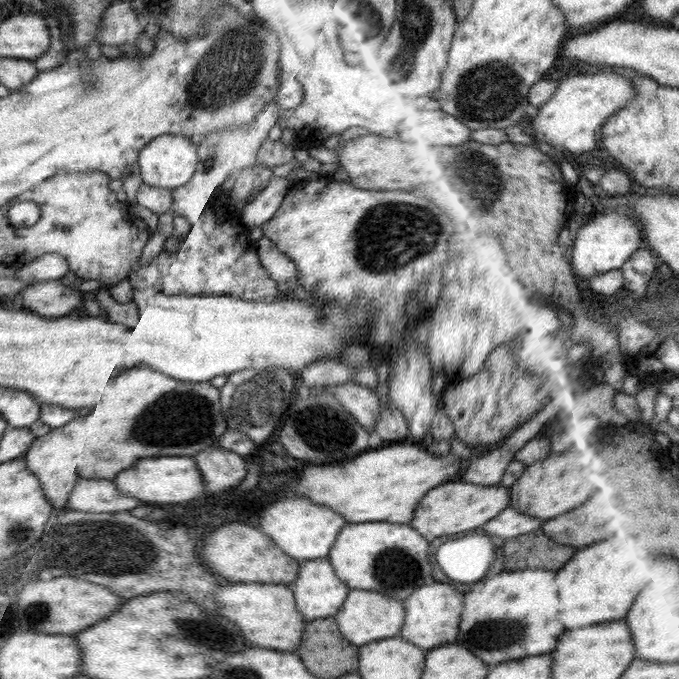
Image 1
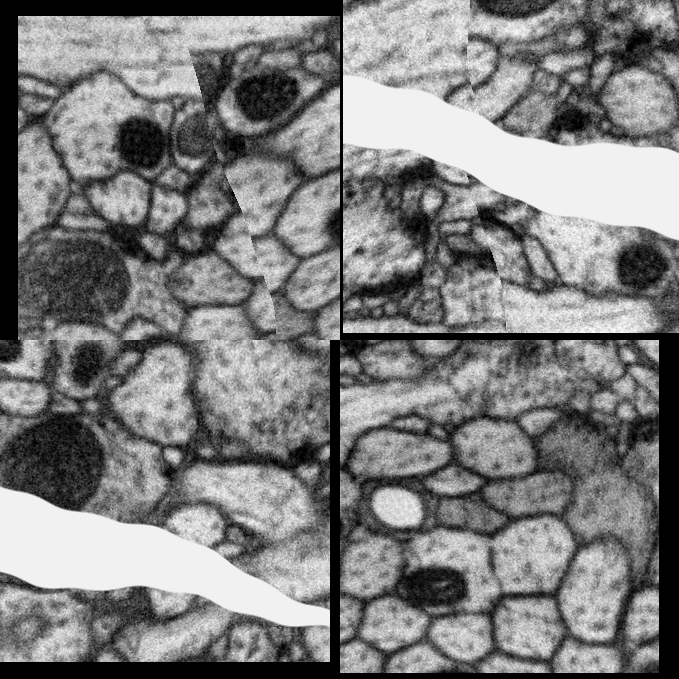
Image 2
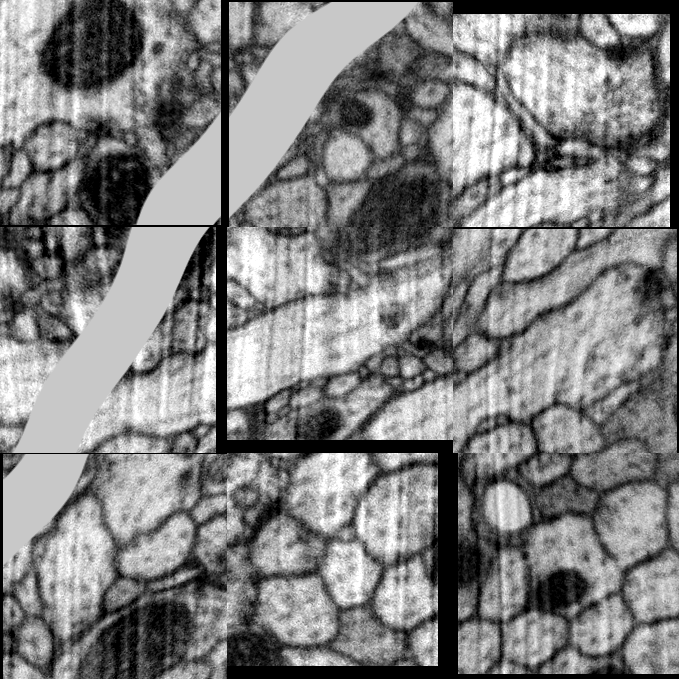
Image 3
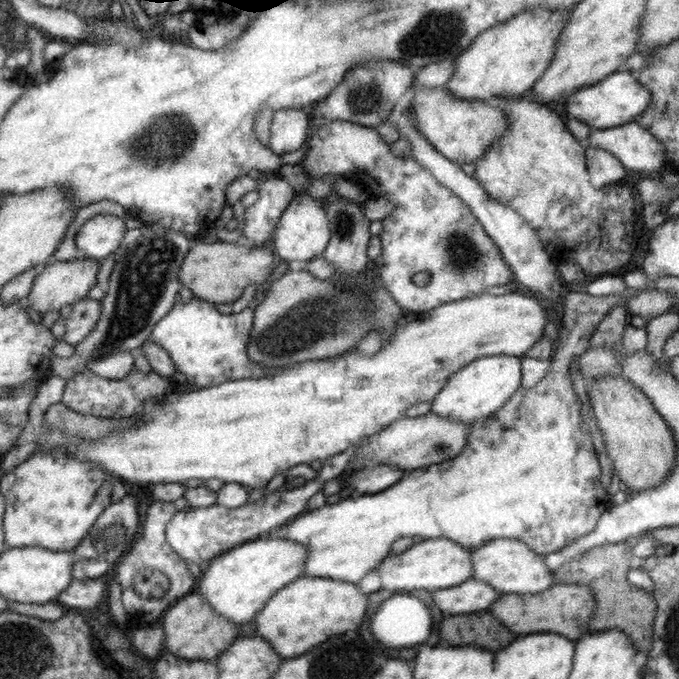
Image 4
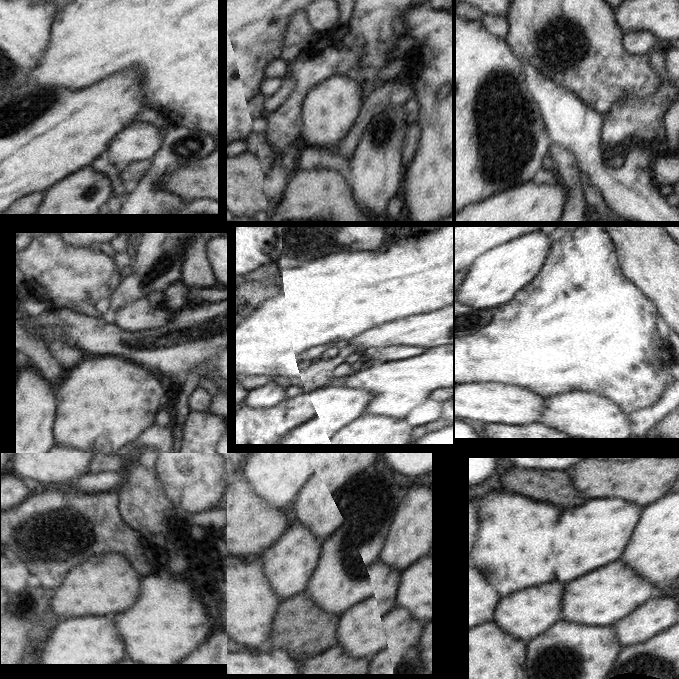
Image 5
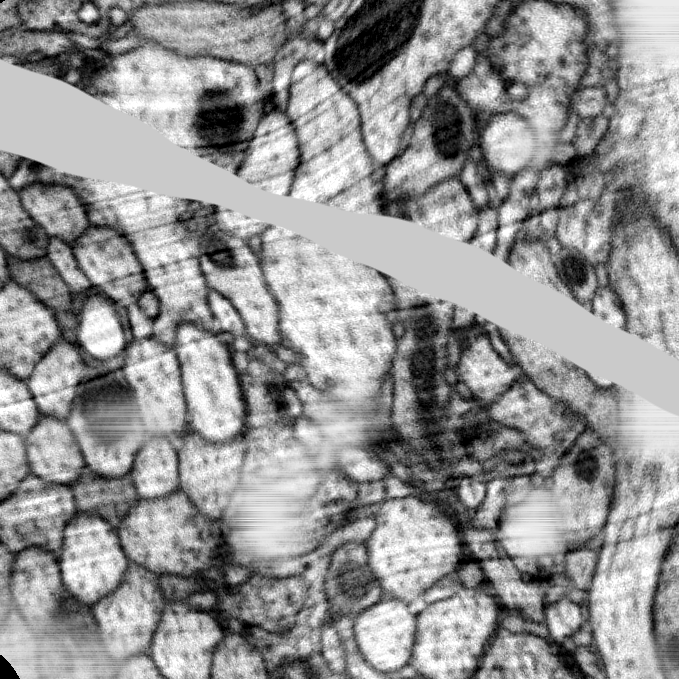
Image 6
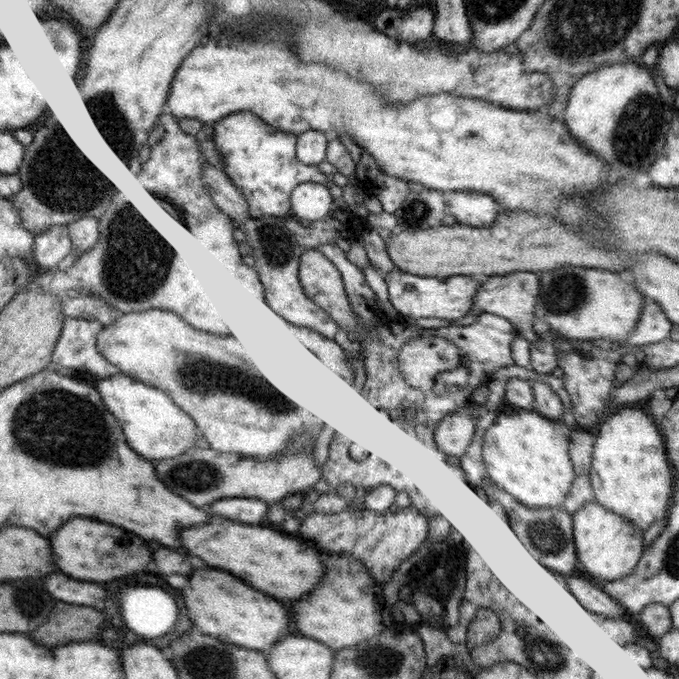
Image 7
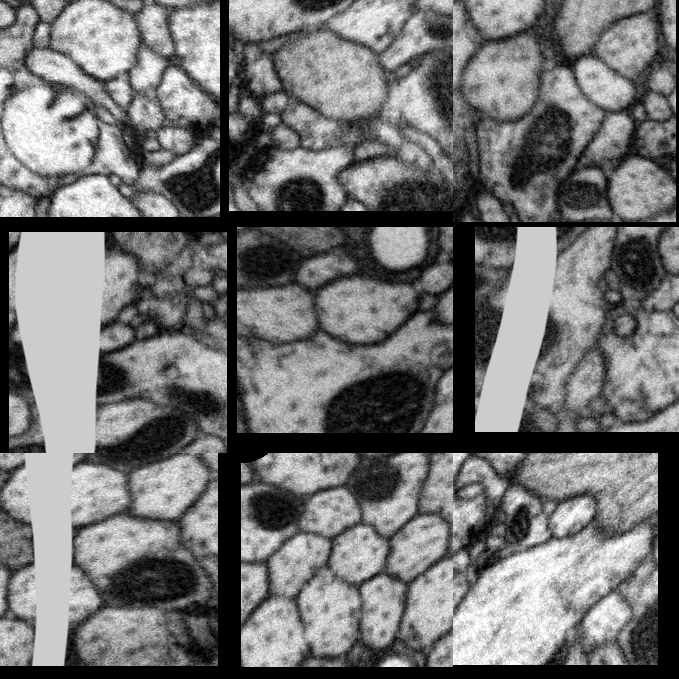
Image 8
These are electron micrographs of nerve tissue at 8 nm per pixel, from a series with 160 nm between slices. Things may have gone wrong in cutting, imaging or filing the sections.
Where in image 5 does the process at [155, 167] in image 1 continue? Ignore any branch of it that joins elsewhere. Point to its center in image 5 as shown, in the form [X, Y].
[137, 142]

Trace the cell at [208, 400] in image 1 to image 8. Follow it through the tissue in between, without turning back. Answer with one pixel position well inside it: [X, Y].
[97, 34]

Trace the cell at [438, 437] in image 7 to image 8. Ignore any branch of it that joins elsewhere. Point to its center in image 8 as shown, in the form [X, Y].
[52, 66]

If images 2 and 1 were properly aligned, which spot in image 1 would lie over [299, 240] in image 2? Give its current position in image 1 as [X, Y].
[360, 566]

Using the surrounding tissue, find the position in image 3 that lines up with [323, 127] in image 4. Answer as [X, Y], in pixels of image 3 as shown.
[267, 11]

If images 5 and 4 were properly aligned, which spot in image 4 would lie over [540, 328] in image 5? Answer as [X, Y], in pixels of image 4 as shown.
[492, 464]

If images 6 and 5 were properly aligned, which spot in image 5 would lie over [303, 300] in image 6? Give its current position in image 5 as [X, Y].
[361, 308]

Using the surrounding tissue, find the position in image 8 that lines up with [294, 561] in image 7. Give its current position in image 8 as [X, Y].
[133, 268]

